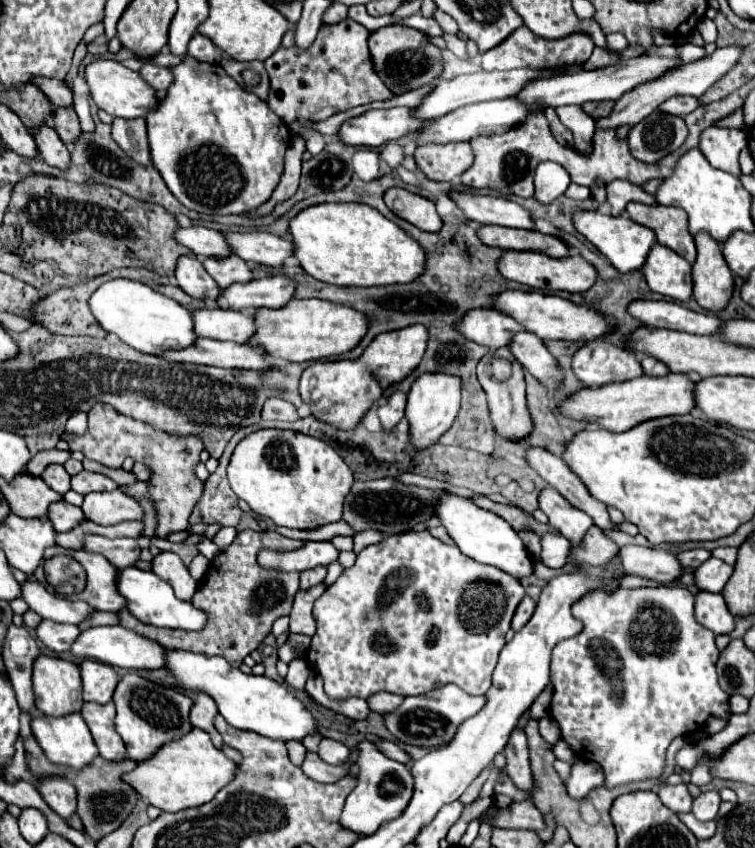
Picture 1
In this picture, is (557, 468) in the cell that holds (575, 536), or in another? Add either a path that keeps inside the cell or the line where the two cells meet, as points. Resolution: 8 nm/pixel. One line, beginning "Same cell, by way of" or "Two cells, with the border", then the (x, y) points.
Two cells, with the border (549, 487), (557, 490), (572, 506), (588, 514), (593, 520), (593, 525)

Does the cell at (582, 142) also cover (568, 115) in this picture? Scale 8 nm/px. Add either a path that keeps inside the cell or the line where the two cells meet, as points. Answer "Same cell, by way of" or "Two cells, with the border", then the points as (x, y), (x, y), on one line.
Same cell, by way of (578, 137)

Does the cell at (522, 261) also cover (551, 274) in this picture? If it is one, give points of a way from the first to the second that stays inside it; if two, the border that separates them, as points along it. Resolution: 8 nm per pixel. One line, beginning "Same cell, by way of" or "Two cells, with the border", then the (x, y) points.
Same cell, by way of (537, 268)

